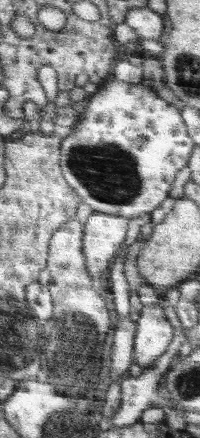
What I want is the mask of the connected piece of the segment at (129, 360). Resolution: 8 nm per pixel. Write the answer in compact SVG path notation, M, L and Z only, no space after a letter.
M120 315L114 335L111 376L115 382L121 382L136 358L136 337L138 323L128 315Z

